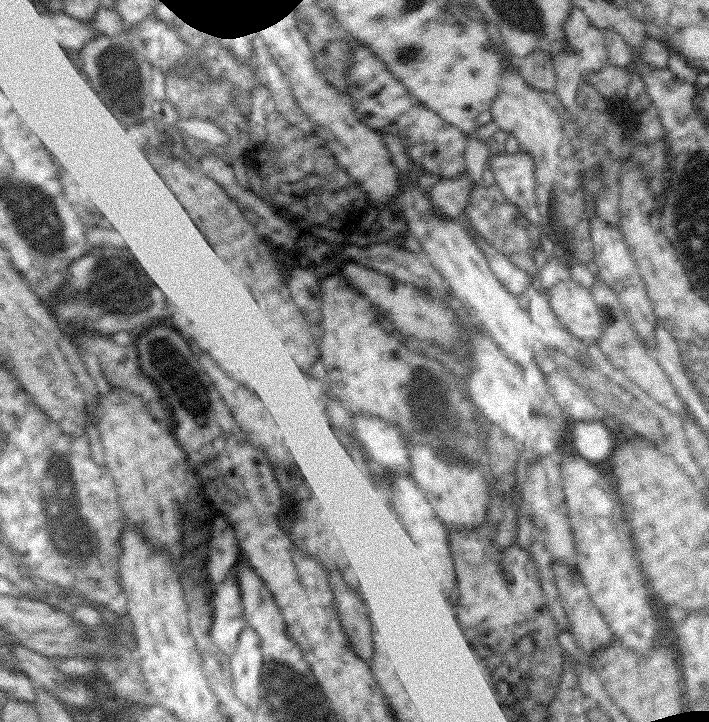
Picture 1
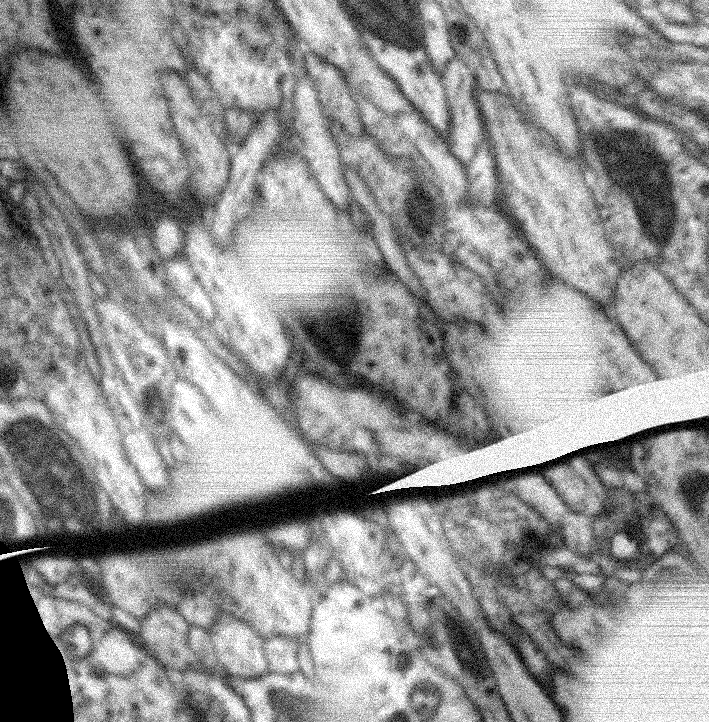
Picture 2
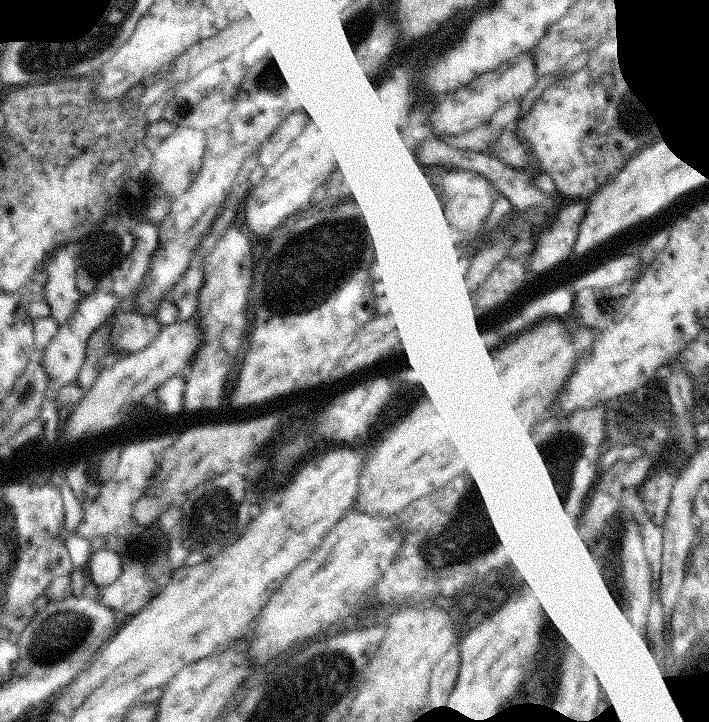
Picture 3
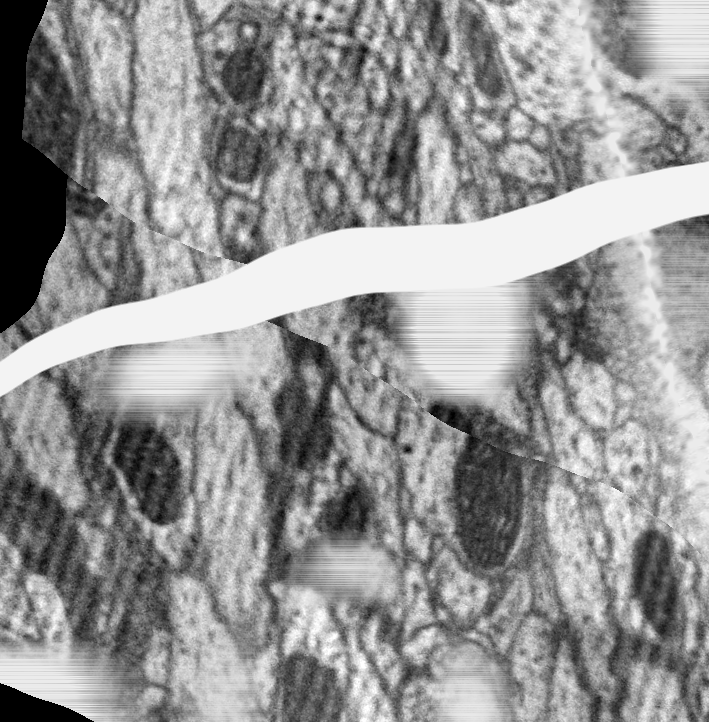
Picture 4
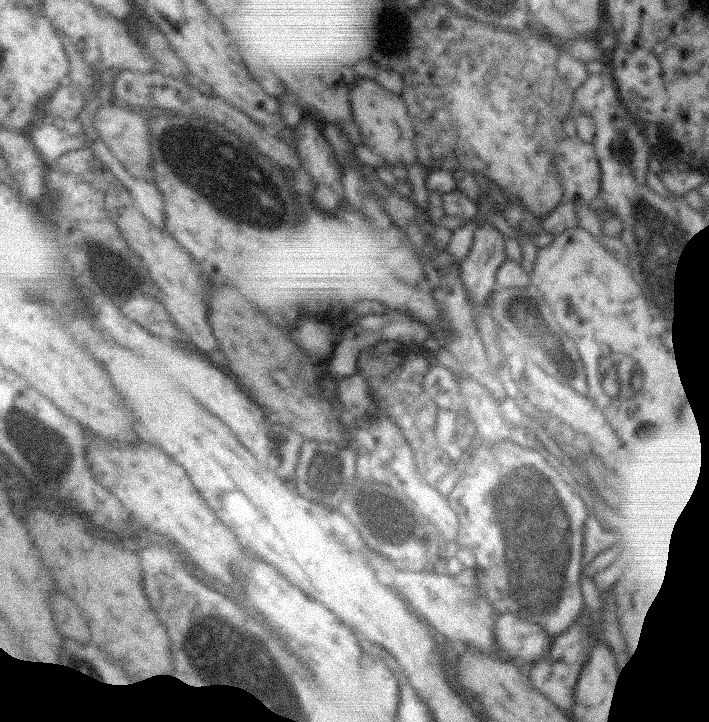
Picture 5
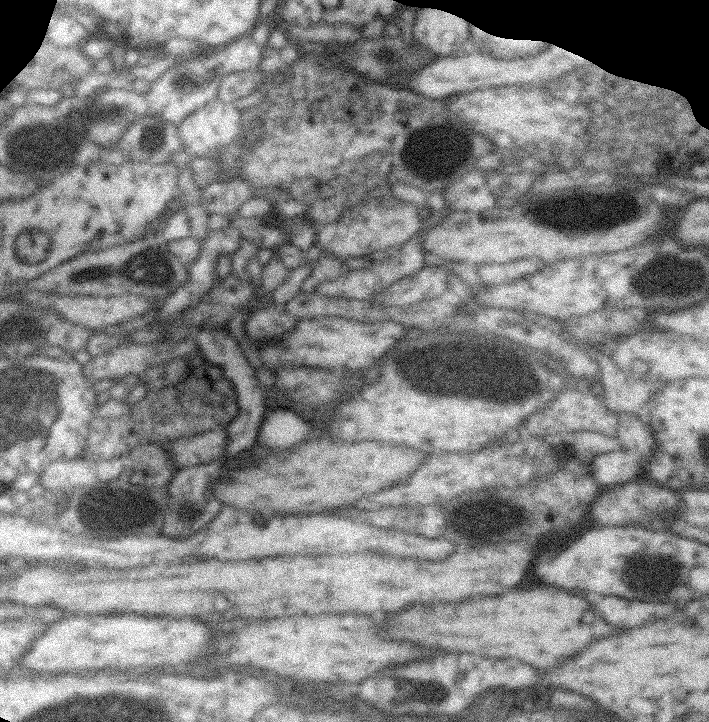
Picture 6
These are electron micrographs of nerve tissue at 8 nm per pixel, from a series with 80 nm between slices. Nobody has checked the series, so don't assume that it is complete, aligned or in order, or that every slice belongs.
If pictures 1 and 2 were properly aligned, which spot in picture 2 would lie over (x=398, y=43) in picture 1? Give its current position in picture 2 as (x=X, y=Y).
(x=409, y=675)

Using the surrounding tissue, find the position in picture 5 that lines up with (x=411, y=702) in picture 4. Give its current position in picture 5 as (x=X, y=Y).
(x=16, y=118)

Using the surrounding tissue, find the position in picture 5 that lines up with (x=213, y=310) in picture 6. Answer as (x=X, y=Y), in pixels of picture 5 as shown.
(x=442, y=297)

